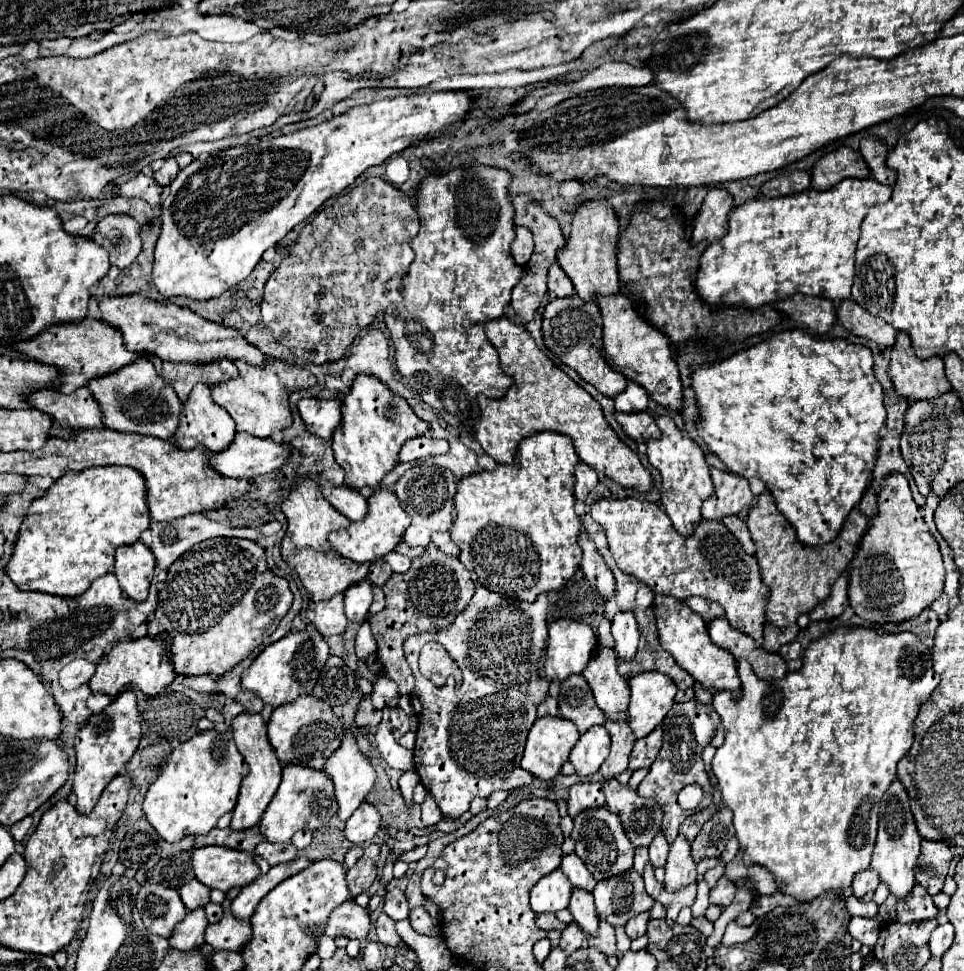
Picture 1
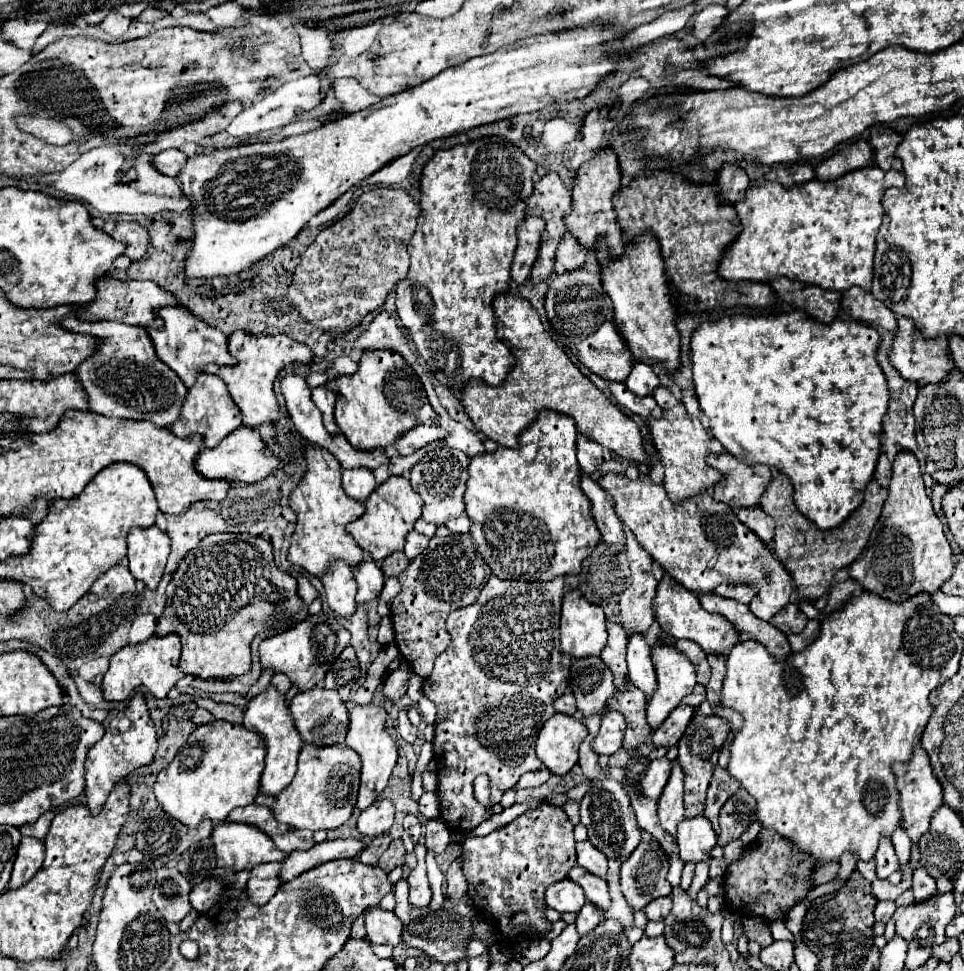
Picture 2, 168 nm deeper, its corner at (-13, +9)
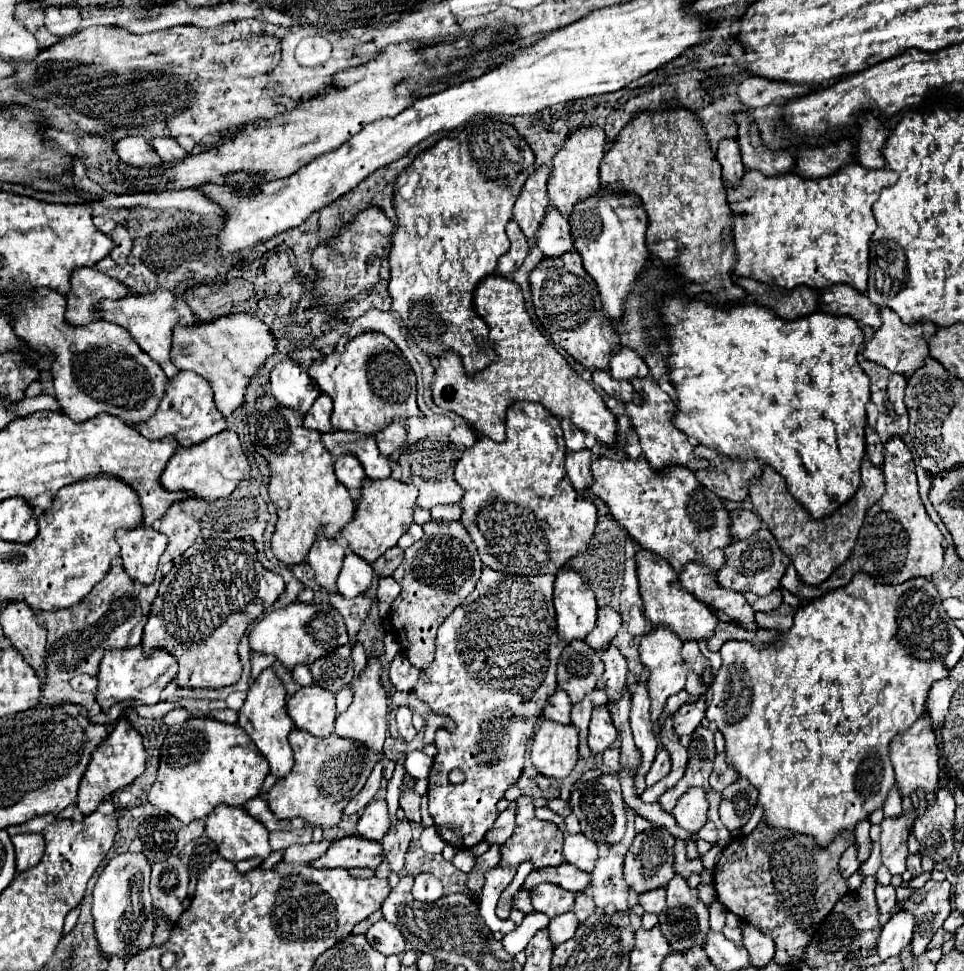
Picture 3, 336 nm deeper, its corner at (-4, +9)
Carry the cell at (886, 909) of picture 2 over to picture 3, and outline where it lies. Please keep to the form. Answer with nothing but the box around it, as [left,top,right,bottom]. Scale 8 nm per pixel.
[876,884,896,914]

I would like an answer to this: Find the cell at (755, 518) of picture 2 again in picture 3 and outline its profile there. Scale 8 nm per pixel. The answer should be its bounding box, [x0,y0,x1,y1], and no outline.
[730,510,760,540]

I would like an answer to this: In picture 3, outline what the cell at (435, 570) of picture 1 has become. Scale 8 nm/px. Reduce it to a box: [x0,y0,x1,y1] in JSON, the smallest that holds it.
[390,520,482,670]

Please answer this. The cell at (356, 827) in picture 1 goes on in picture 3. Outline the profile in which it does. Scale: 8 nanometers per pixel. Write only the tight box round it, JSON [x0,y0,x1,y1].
[358,800,390,842]

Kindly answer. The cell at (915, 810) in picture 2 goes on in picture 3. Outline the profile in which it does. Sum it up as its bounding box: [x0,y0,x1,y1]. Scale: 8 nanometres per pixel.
[890,712,940,804]

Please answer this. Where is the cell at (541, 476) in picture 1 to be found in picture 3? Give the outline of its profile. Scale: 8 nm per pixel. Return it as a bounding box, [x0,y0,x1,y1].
[454,402,598,576]

